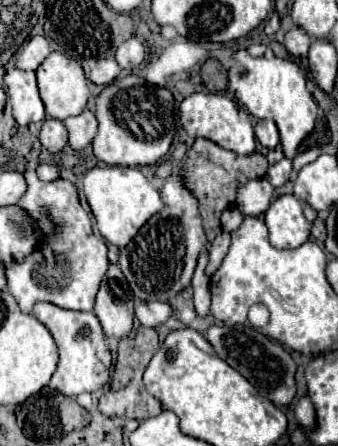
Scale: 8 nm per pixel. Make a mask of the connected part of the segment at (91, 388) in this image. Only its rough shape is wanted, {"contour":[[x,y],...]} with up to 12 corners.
{"contour":[[38,302],[60,352],[48,386],[97,409],[112,354],[96,314]]}

